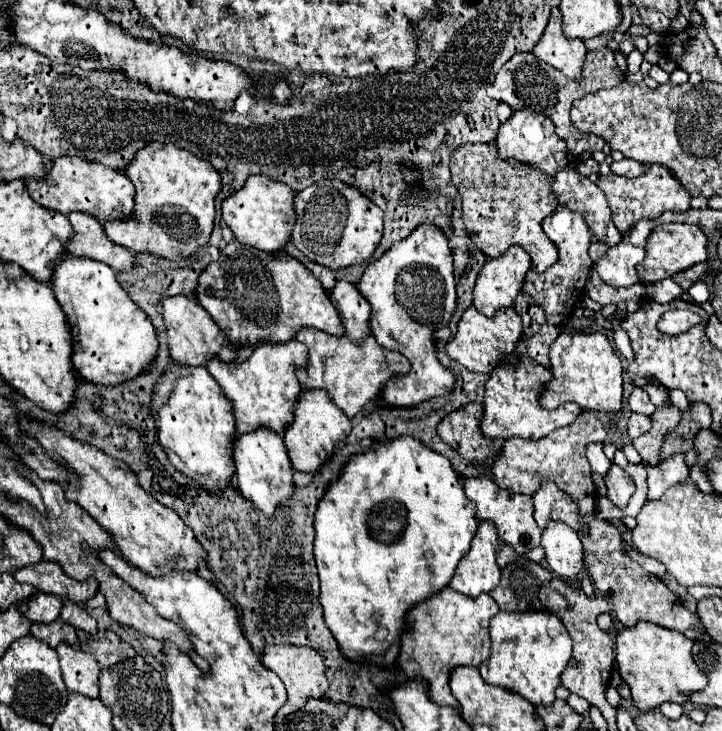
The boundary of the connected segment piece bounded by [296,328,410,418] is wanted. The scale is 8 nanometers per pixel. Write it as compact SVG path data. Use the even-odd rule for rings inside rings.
M300 328L298 342L304 342L308 346L308 366L300 368L296 372L302 388L316 388L316 390L326 390L330 394L330 398L334 400L334 404L344 410L344 414L348 418L358 416L360 412L364 412L368 406L376 408L382 402L382 390L386 386L386 382L398 374L406 374L410 368L410 362L398 354L398 352L390 352L386 348L382 348L376 338L366 338L366 342L362 346L352 344L346 336L336 338L330 336L326 332L320 332L316 328Z

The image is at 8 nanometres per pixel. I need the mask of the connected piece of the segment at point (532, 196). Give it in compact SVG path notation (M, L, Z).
M464 144L450 160L452 184L462 196L464 224L472 242L490 258L502 256L510 246L524 248L532 258L532 270L544 272L558 260L554 242L544 234L542 220L558 206L550 190L550 176L532 170L518 160L502 160L496 144Z

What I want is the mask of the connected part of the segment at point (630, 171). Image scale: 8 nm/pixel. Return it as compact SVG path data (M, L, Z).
M620 160L620 162L612 162L610 164L610 170L614 172L614 174L620 174L620 176L628 176L628 178L634 178L634 176L640 176L642 172L646 172L646 168L648 166L642 166L642 164L638 164L638 162L634 162L634 160Z

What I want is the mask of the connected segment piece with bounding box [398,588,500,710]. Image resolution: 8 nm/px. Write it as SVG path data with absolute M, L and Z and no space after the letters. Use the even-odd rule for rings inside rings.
M444 588L436 596L420 602L408 612L408 628L402 632L402 650L398 664L408 680L424 678L428 682L428 696L438 706L452 706L460 710L460 704L450 692L450 672L458 666L480 666L490 658L490 618L498 614L498 606L490 594L468 598L452 588Z

